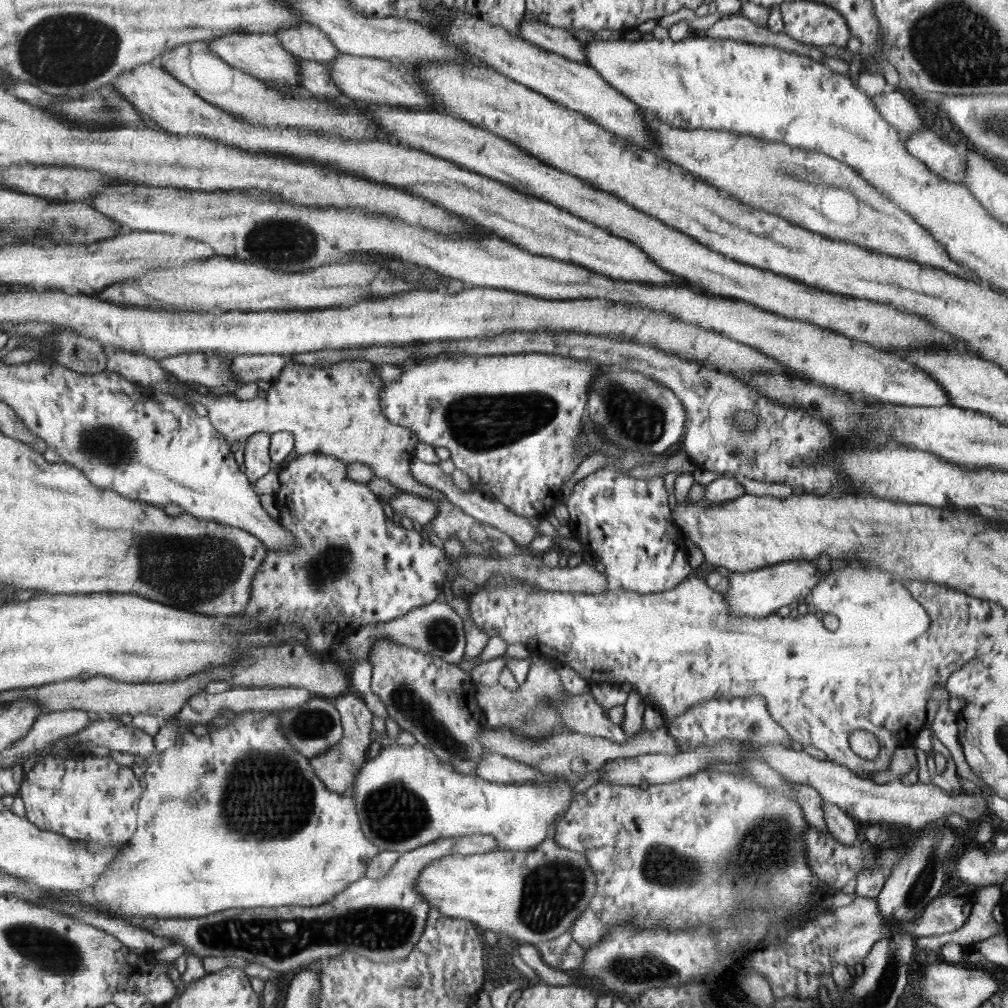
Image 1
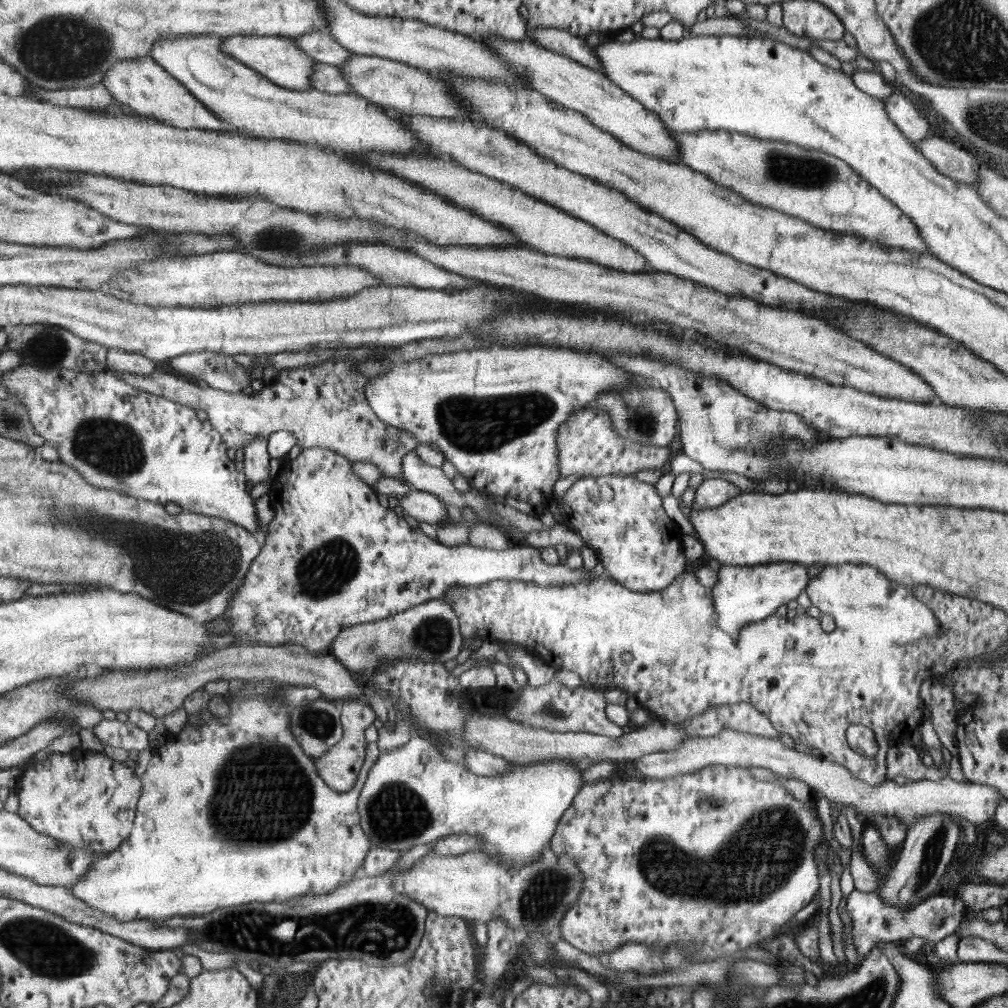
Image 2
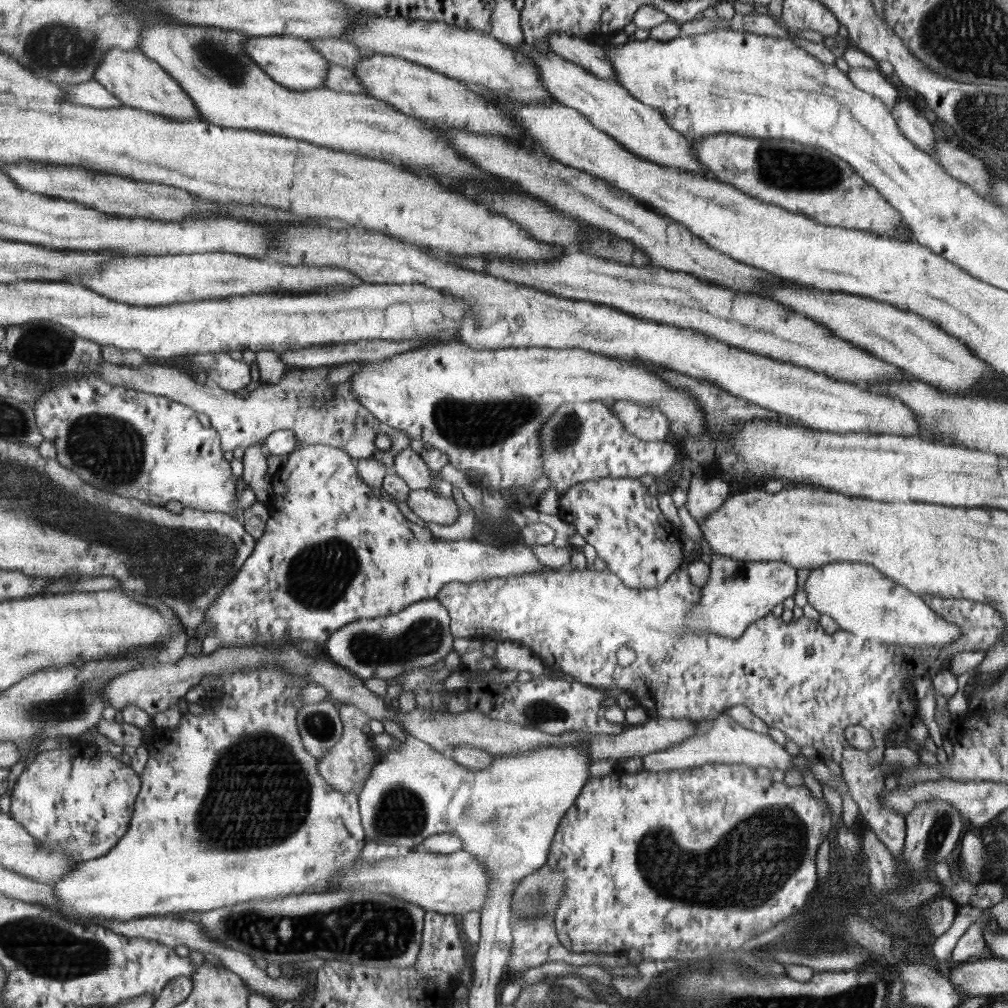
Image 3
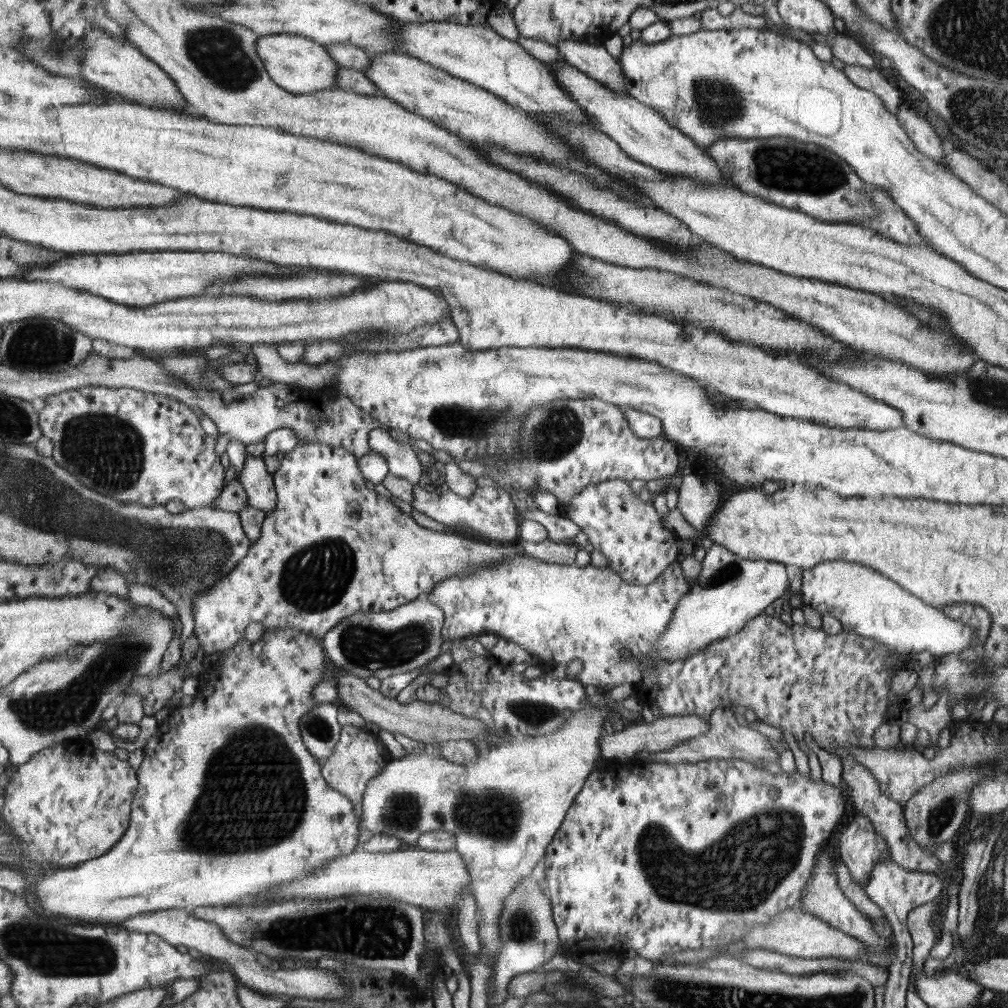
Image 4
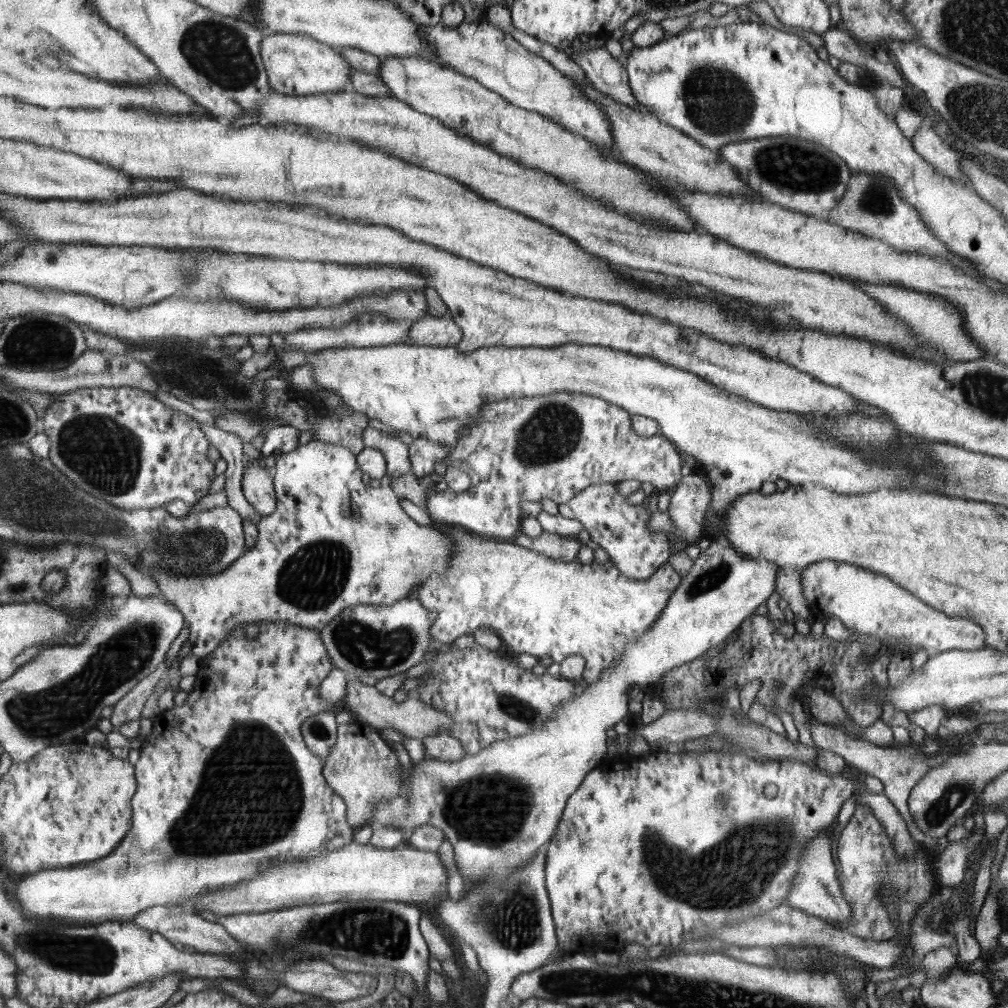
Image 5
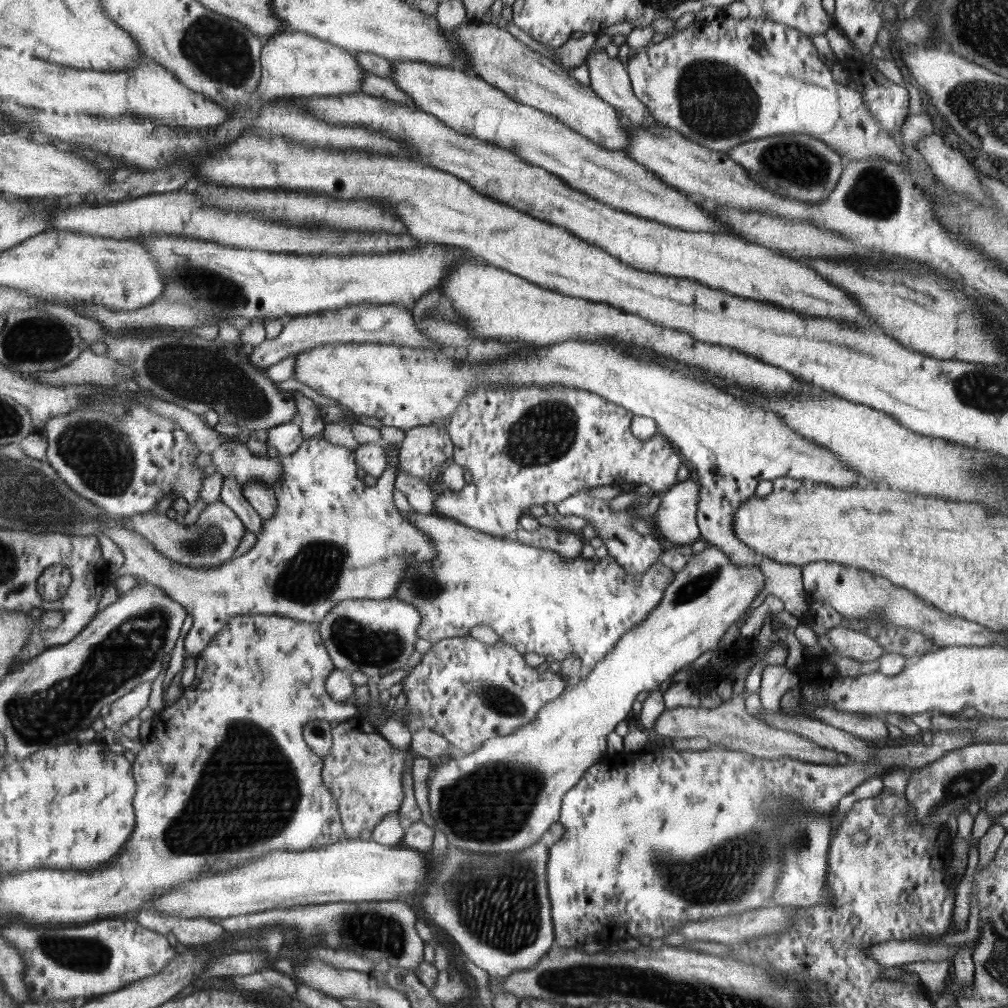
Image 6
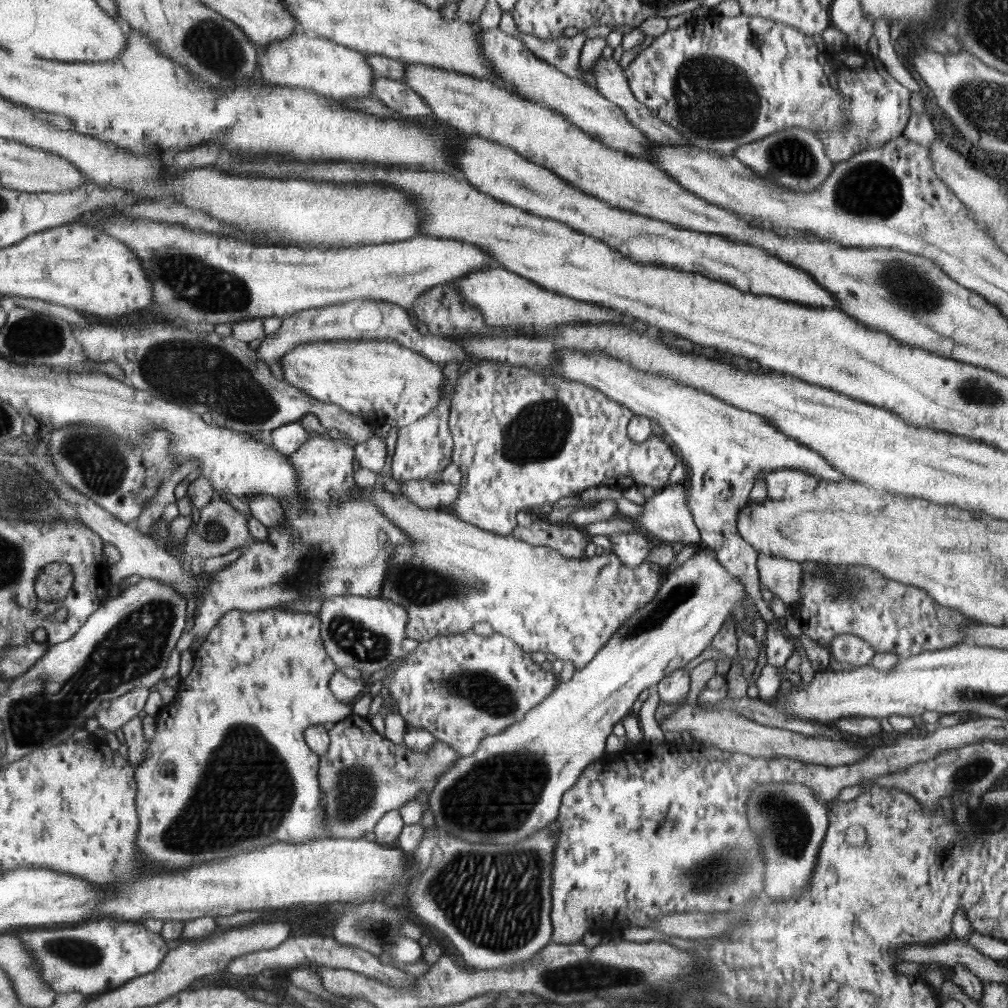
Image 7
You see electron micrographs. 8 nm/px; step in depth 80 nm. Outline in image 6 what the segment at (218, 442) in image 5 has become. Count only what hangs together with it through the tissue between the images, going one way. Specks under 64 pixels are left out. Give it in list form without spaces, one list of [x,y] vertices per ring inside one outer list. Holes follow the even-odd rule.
[[[228,475],[223,480],[220,500],[226,506],[231,507],[241,517],[242,523],[246,524],[246,527],[249,528],[251,533],[258,536],[262,532],[264,521],[242,494],[242,488],[236,476]]]

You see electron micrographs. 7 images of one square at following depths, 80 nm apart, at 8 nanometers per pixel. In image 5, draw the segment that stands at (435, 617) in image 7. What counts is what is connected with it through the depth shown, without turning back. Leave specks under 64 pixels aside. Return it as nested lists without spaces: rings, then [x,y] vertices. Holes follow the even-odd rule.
[[[432,521],[431,527],[455,542],[453,560],[449,561],[446,572],[432,574],[427,581],[415,586],[409,595],[410,598],[420,599],[428,610],[438,612],[431,626],[431,638],[450,644],[459,636],[473,634],[478,628],[486,626],[495,631],[513,654],[530,654],[548,663],[562,662],[570,654],[584,656],[586,682],[596,682],[602,671],[623,655],[627,642],[638,640],[650,630],[682,580],[682,575],[670,563],[660,565],[650,578],[638,581],[626,578],[611,560],[605,564],[596,561],[580,563],[578,560],[564,562],[540,554],[533,548],[518,546],[516,542],[492,541],[456,526]]]

